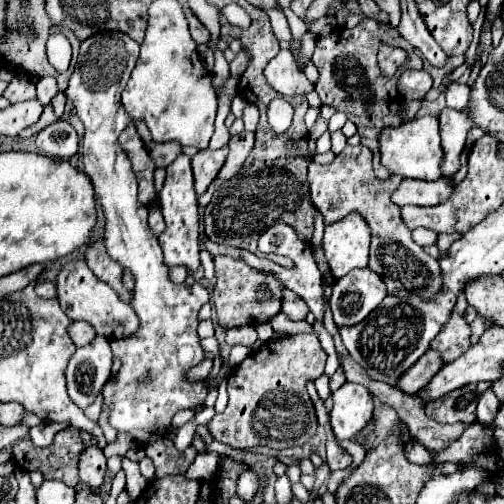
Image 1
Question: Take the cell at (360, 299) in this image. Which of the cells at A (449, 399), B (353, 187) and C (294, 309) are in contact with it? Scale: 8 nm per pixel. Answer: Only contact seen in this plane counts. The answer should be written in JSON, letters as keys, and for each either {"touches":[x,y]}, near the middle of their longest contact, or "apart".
{"A":"apart","B":{"touches":[375,271]},"C":"apart"}

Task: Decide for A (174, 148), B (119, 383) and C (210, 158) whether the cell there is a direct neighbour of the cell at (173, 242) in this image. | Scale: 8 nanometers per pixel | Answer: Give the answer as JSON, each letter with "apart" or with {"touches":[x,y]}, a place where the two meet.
{"A":{"touches":[173,161]},"B":{"touches":[162,252]},"C":{"touches":[193,177]}}

